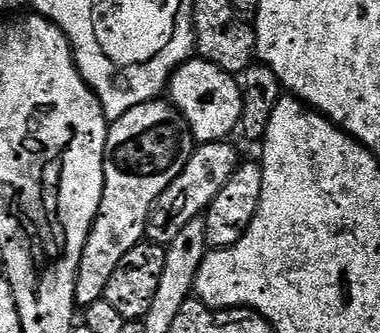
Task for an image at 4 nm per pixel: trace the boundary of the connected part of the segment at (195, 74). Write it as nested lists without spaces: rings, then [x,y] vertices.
[[[192,58],[174,69],[169,85],[169,100],[183,115],[199,144],[218,144],[226,141],[230,137],[227,135],[239,128],[243,109],[243,89],[240,81],[213,62]]]

